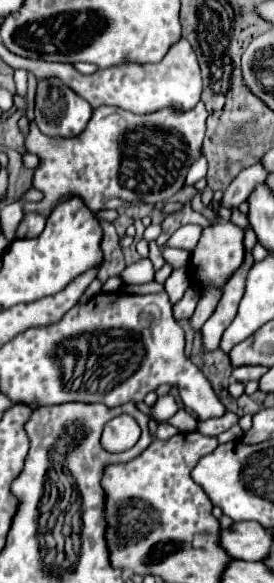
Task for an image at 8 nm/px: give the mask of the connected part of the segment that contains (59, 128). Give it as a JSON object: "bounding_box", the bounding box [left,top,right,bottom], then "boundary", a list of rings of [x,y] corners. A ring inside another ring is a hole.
{"bounding_box":[36,79,92,137],"boundary":[[[44,79],[36,91],[36,119],[38,129],[48,137],[76,137],[86,129],[92,107],[82,97],[76,97],[66,85],[56,79]]]}

